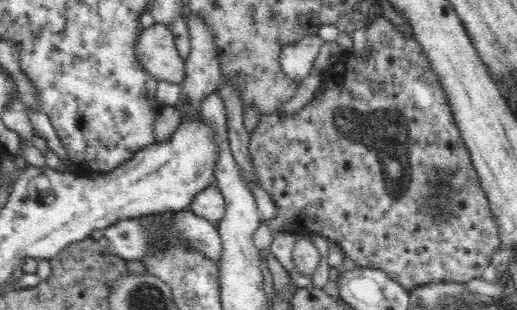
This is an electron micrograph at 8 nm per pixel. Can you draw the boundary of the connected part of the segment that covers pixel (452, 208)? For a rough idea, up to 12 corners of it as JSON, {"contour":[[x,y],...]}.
{"contour":[[413,33],[249,139],[274,233],[409,292],[498,226]]}

